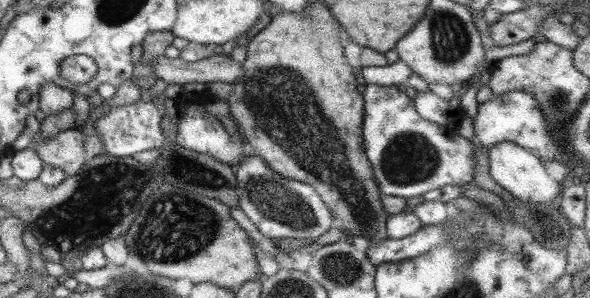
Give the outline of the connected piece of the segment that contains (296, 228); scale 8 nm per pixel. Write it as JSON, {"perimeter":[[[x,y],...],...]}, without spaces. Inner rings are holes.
{"perimeter":[[[257,155],[241,161],[235,170],[238,207],[269,239],[319,239],[332,227],[331,210],[310,184],[275,172]]]}

